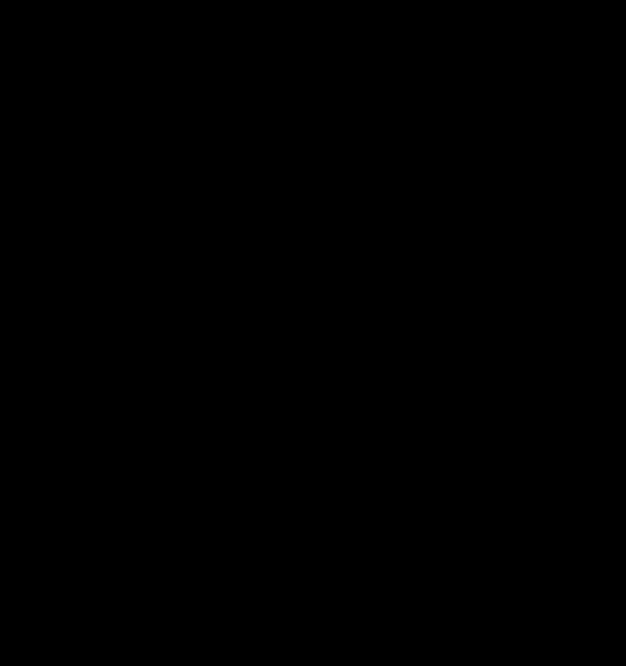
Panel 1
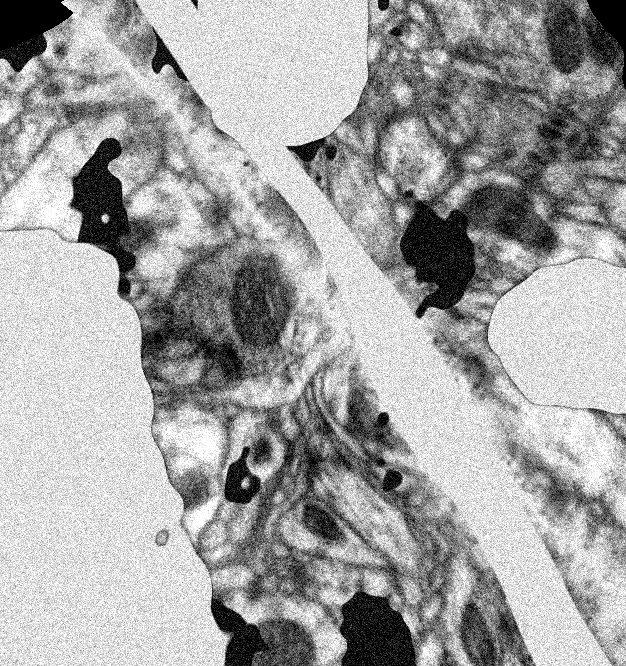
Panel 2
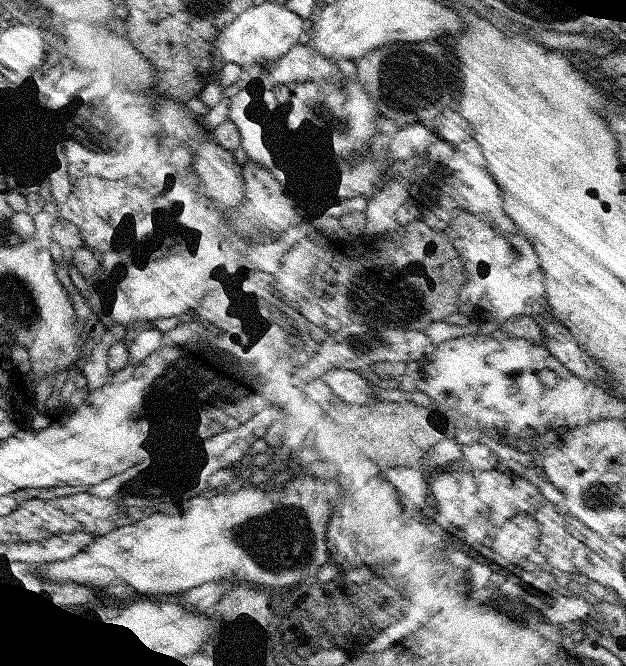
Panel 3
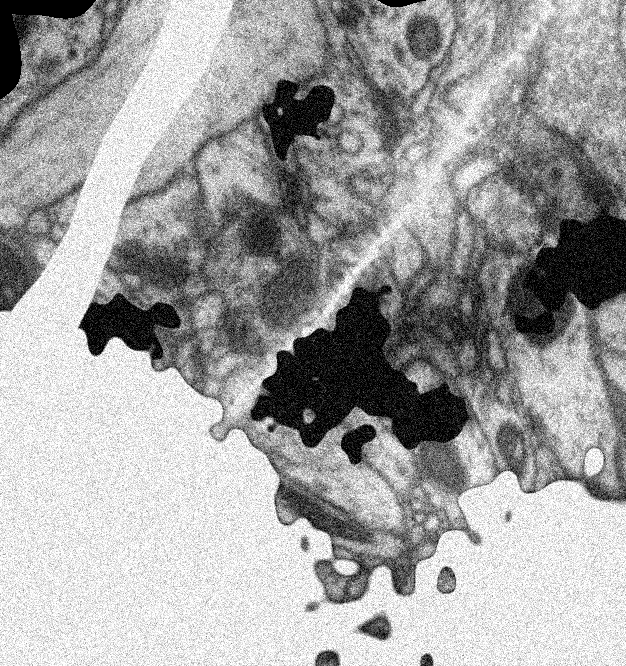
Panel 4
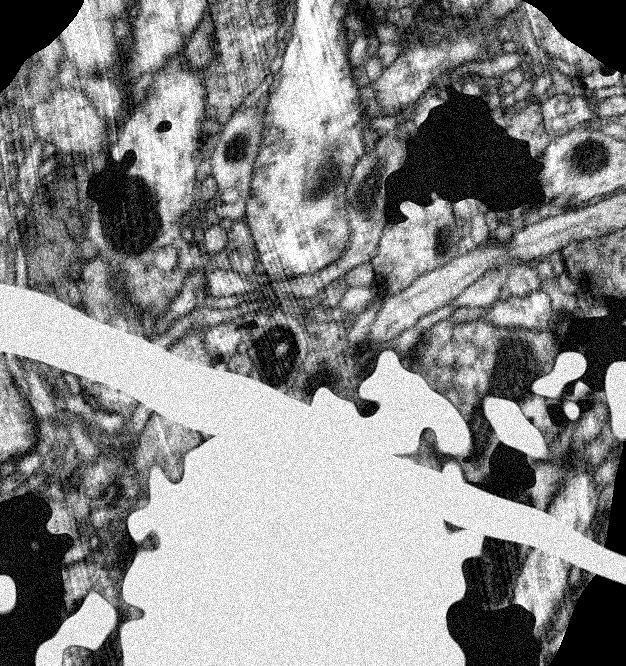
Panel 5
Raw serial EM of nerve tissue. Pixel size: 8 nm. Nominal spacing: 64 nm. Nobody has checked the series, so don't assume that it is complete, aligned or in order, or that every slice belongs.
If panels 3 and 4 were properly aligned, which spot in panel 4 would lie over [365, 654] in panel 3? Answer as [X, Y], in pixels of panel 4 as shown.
[604, 177]

